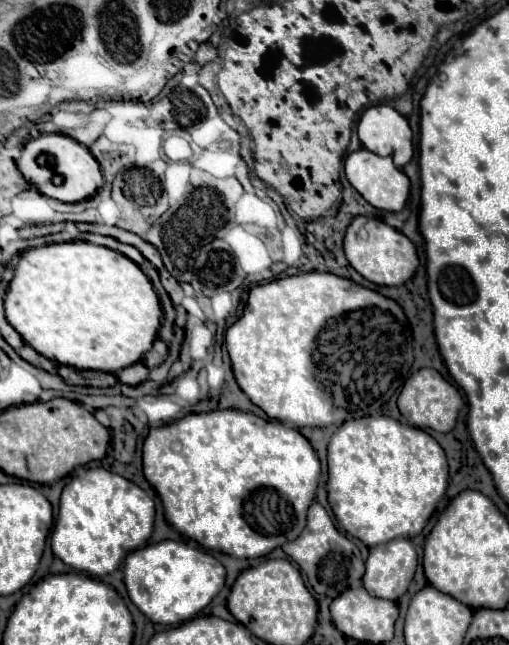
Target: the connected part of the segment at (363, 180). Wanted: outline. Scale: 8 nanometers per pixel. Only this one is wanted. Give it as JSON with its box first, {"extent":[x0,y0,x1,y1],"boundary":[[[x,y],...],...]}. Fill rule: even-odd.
{"extent":[345,149,409,211],"boundary":[[[359,149],[347,155],[345,159],[345,177],[353,185],[353,189],[373,207],[383,211],[401,211],[407,197],[409,197],[409,179],[407,175],[397,169],[391,161],[391,157],[379,157],[367,149]]]}

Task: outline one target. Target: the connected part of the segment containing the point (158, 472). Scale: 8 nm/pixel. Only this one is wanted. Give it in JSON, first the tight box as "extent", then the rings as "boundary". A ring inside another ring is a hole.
{"extent":[143,409,321,559],"boundary":[[[227,409],[227,411],[193,413],[193,415],[187,415],[179,421],[175,421],[175,423],[151,429],[145,443],[143,443],[143,475],[161,497],[161,503],[165,509],[165,519],[179,533],[197,541],[205,549],[215,549],[215,551],[221,551],[221,553],[227,553],[233,557],[241,557],[241,559],[255,559],[255,557],[263,557],[267,553],[271,553],[275,547],[281,547],[287,541],[293,541],[303,531],[307,509],[315,499],[315,491],[317,491],[317,483],[319,483],[319,475],[321,475],[321,465],[319,465],[319,459],[317,459],[311,443],[297,429],[287,427],[279,421],[265,421],[253,413],[245,413],[239,409]]]}

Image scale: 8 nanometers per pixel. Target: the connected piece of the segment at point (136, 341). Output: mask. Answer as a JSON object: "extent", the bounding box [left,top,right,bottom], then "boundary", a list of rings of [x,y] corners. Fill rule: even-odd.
{"extent":[5,241,163,373],"boundary":[[[69,241],[69,243],[51,243],[51,245],[27,249],[25,253],[21,253],[17,269],[15,269],[15,277],[11,279],[7,295],[5,295],[5,317],[7,317],[9,325],[23,337],[23,341],[27,345],[31,345],[43,357],[47,357],[51,361],[55,359],[59,365],[67,365],[73,369],[95,369],[95,371],[115,373],[115,371],[121,371],[123,367],[129,367],[131,363],[139,363],[143,359],[143,355],[151,349],[151,345],[157,337],[157,329],[161,325],[163,309],[159,307],[159,297],[155,295],[151,281],[143,275],[143,271],[139,271],[139,267],[135,267],[135,263],[131,263],[131,259],[127,259],[125,255],[119,255],[117,251],[101,247],[101,245],[93,245],[93,243],[85,243],[85,241]]]}

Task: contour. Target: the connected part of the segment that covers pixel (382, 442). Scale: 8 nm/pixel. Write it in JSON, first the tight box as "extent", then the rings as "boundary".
{"extent":[327,415,447,547],"boundary":[[[379,415],[349,419],[327,445],[327,497],[339,525],[367,547],[423,531],[447,488],[447,459],[439,443],[425,431]]]}

